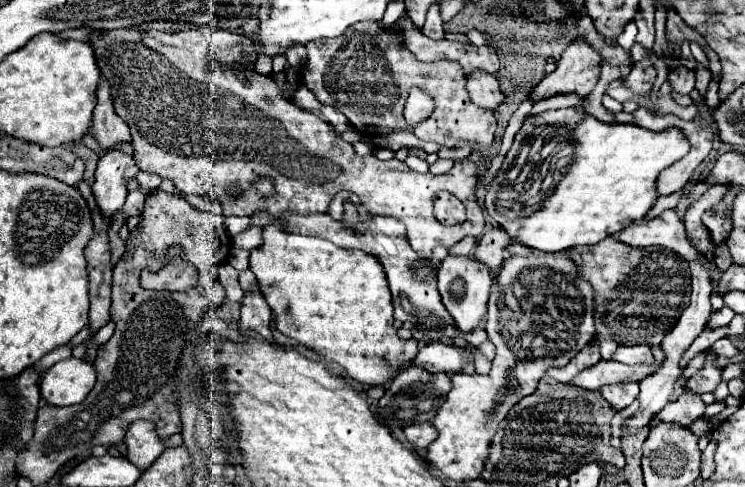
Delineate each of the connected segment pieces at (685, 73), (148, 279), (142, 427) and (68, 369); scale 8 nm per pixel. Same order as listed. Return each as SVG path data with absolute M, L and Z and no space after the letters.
M685 67L675 69L675 71L669 73L669 83L671 83L671 87L673 87L677 93L687 95L687 93L691 93L693 87L695 87L695 73L689 71L689 69L685 69Z
M171 269L163 273L151 273L143 271L141 273L141 285L145 289L167 289L167 291L183 291L189 289L197 283L195 271L181 271L181 269Z
M135 421L125 431L123 441L127 445L127 459L133 461L133 465L139 469L147 469L165 449L151 421Z
M77 357L55 363L39 385L41 399L55 407L81 403L95 385L95 367Z

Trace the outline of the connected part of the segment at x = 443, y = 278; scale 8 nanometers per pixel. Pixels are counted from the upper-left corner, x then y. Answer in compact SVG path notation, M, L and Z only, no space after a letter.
M445 257L439 267L437 279L439 279L441 301L445 309L449 311L449 315L453 317L457 329L461 333L471 333L479 329L485 321L487 299L489 299L489 291L493 285L489 269L481 265L479 261L473 261L473 257Z

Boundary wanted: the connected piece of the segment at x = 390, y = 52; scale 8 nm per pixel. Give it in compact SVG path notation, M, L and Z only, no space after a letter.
M359 21L351 25L341 37L319 39L309 43L307 61L299 69L301 83L315 93L323 105L337 107L349 123L367 137L387 135L405 129L403 105L411 87L421 87L435 99L433 115L413 127L411 131L423 141L435 141L445 147L469 143L473 147L491 147L495 141L495 115L493 111L477 107L467 93L467 79L461 65L455 61L423 63L401 45L401 29L381 29L375 21Z

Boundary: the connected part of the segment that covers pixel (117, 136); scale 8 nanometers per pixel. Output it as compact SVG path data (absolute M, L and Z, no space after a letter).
M107 81L99 83L97 99L99 99L99 103L95 107L93 125L91 125L91 133L95 135L97 145L103 151L111 151L119 143L131 143L129 127L125 125L125 121L121 121L121 117L117 117L117 113L113 109L111 91L109 91L109 83Z

